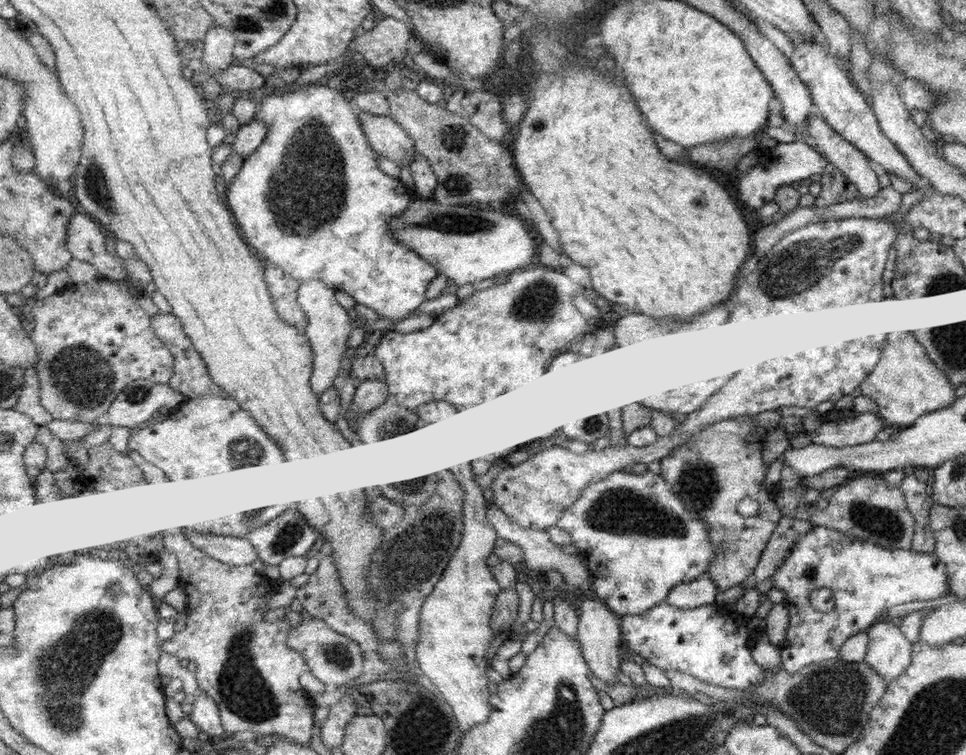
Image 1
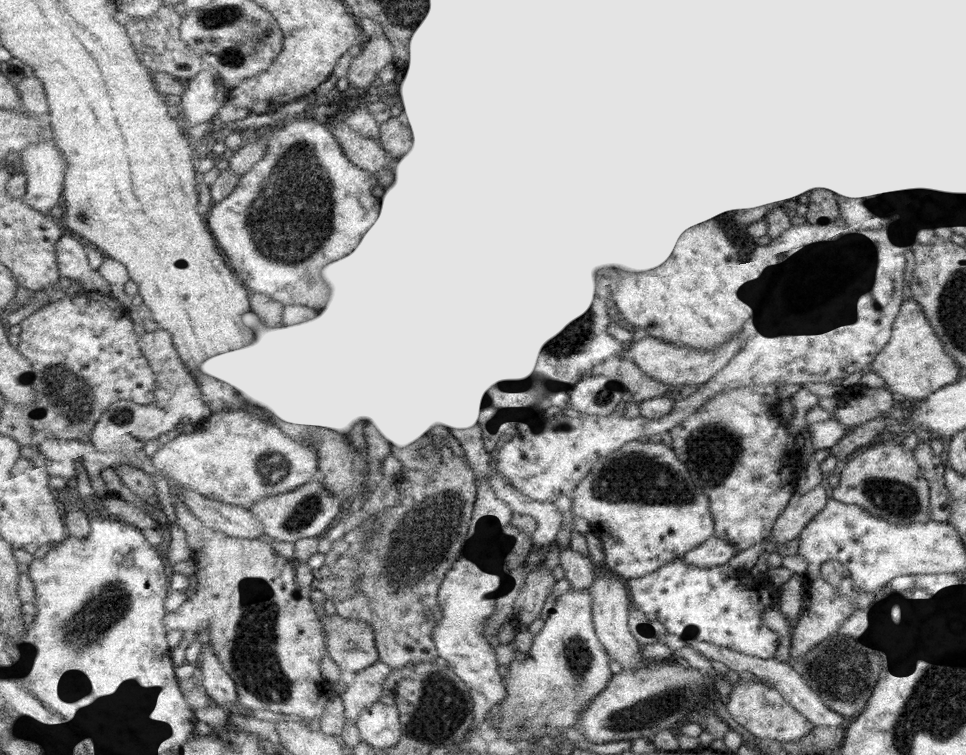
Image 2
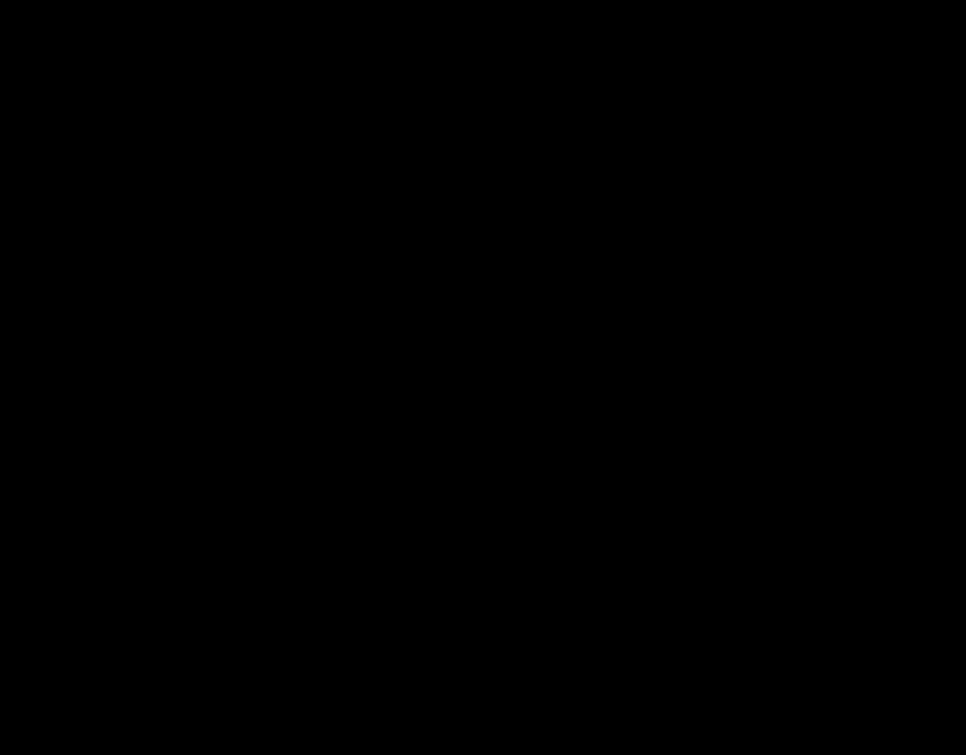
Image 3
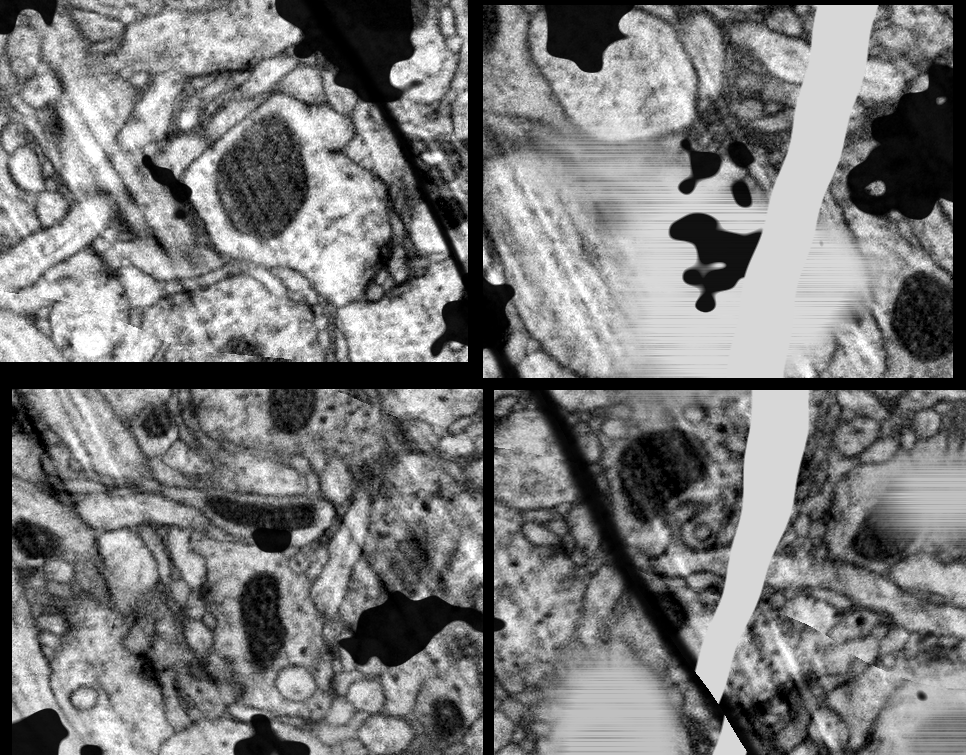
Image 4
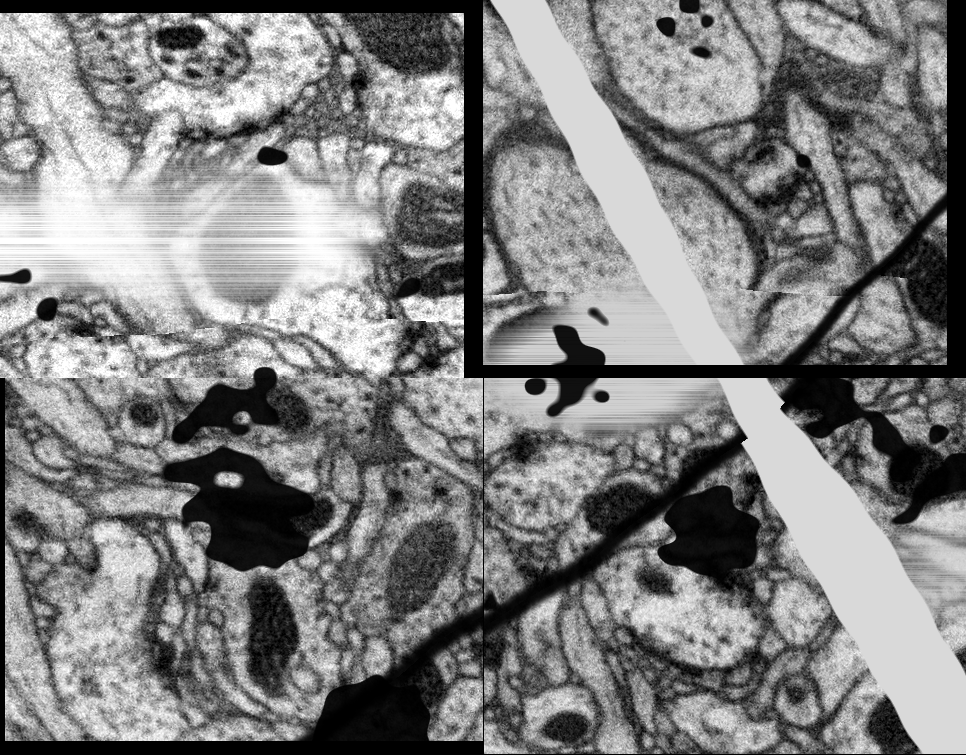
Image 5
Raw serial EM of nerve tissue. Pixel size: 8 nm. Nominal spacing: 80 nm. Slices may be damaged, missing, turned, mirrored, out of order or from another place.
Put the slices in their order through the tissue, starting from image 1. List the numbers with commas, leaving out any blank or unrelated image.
1, 2, 5, 4

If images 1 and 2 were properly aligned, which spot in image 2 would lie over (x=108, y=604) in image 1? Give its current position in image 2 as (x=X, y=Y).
(x=119, y=572)

